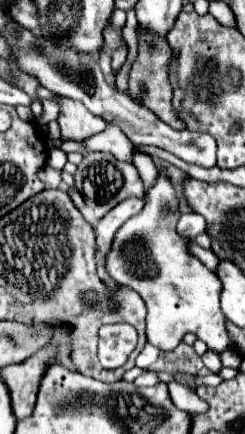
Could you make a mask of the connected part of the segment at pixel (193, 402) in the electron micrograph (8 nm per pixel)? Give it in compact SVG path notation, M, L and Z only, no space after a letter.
M169 383L169 395L171 395L171 401L175 403L175 407L181 411L201 413L207 409L207 403L201 401L193 389L187 389L179 383Z

